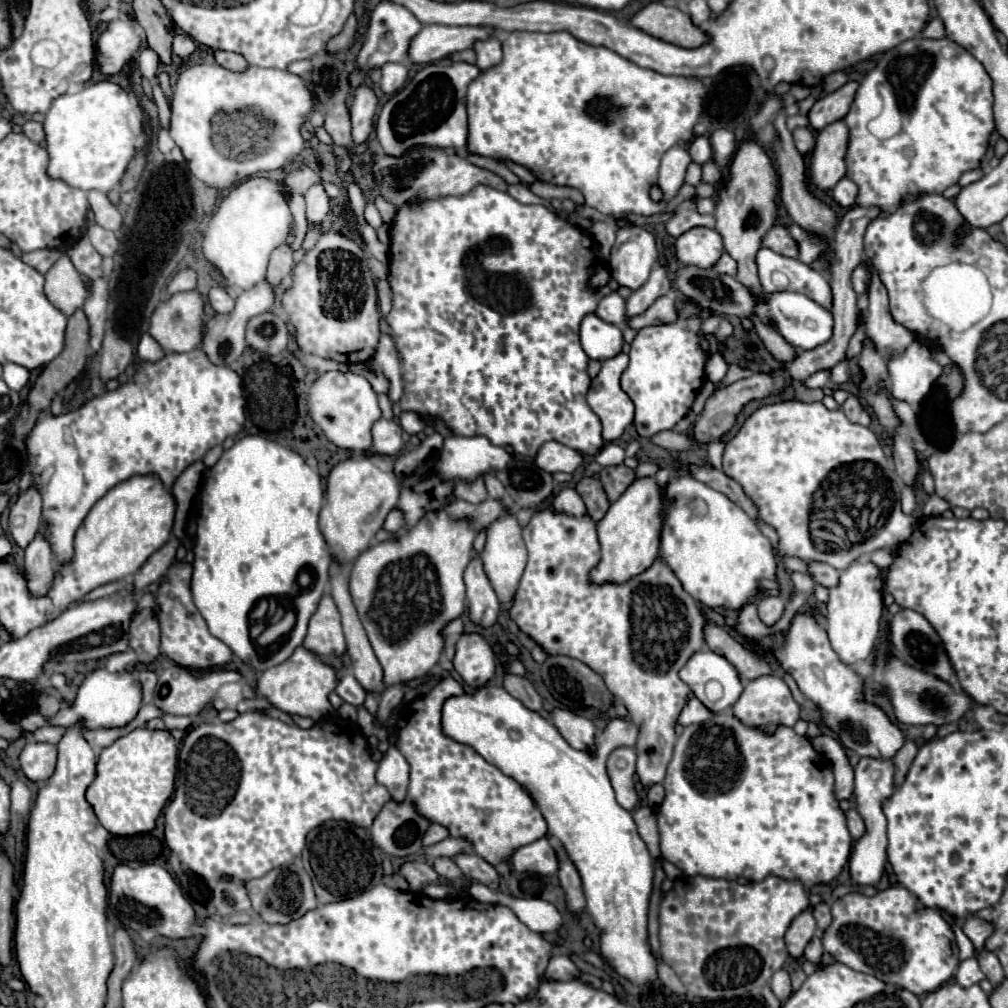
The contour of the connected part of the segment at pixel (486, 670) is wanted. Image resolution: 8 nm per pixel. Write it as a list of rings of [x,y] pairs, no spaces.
[[[464,633],[456,641],[454,669],[468,687],[482,687],[494,677],[496,659],[488,641],[478,633]]]

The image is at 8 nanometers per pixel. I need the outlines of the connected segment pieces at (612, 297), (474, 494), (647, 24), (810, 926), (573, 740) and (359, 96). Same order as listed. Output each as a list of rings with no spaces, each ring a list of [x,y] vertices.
[[[610,293],[600,299],[596,307],[596,315],[608,323],[622,325],[626,319],[626,301],[618,293]]]
[[[478,477],[478,479],[470,481],[470,483],[466,483],[466,481],[454,481],[454,497],[464,499],[464,501],[476,505],[476,503],[482,503],[488,497],[488,493],[486,493],[484,481]]]
[[[648,3],[632,17],[632,25],[656,39],[686,49],[696,49],[710,41],[710,37],[692,23],[688,13],[662,3]]]
[[[806,909],[802,911],[788,927],[786,931],[786,945],[788,945],[788,953],[798,959],[804,953],[804,947],[810,943],[810,939],[816,933],[816,919],[812,917],[812,913]]]
[[[554,709],[552,721],[562,733],[562,737],[580,751],[594,753],[596,751],[596,727],[590,719],[574,715],[564,709]]]
[[[362,85],[354,93],[354,103],[350,107],[350,119],[352,119],[352,139],[356,145],[364,143],[372,131],[374,125],[374,113],[376,113],[378,101],[370,87]]]

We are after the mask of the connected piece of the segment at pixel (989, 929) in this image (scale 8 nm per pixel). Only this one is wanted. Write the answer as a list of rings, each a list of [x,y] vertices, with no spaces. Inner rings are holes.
[[[968,919],[962,925],[962,929],[970,937],[970,941],[974,943],[974,949],[982,949],[986,939],[994,933],[994,925],[990,921],[984,921],[984,919]]]

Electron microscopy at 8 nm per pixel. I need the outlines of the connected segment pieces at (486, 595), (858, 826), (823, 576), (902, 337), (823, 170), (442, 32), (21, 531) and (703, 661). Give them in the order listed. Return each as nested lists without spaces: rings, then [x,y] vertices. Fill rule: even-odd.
[[[478,555],[472,557],[470,565],[466,567],[464,583],[466,583],[470,619],[482,627],[492,627],[498,617],[500,601],[492,589],[492,583],[490,583],[490,579],[484,571],[482,559]]]
[[[848,809],[844,815],[846,815],[846,821],[848,821],[848,831],[850,831],[852,839],[858,839],[864,833],[864,823],[862,823],[858,811],[856,809]]]
[[[810,563],[808,569],[810,569],[810,575],[814,577],[814,581],[824,587],[834,587],[838,583],[840,573],[826,563]]]
[[[864,257],[864,265],[872,273],[870,289],[868,289],[868,315],[866,315],[866,335],[874,343],[874,347],[882,355],[894,355],[904,351],[912,341],[914,333],[908,331],[906,327],[894,323],[894,317],[890,315],[888,309],[888,293],[884,283],[880,281],[878,273],[874,271],[872,259]]]
[[[844,119],[826,125],[818,131],[816,147],[810,161],[810,181],[818,189],[832,189],[846,175],[848,127]]]
[[[424,25],[414,39],[410,39],[408,61],[416,65],[440,61],[456,51],[470,49],[474,41],[496,35],[490,27],[450,27]]]
[[[34,483],[18,495],[16,503],[10,507],[10,537],[20,545],[26,547],[32,537],[36,535],[42,519],[42,495]]]
[[[712,651],[694,653],[680,669],[680,679],[712,713],[722,713],[732,707],[742,693],[736,669]]]

